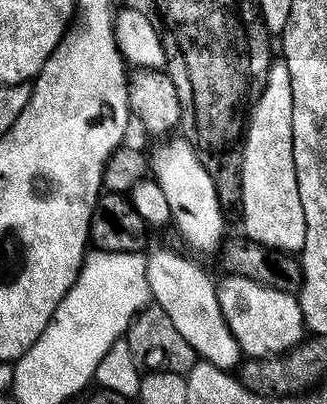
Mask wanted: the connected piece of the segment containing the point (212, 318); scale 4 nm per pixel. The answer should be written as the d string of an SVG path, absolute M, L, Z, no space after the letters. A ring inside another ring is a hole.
M161 249L146 256L146 281L149 284L154 304L161 309L165 309L165 313L169 313L173 325L177 325L177 333L181 333L181 337L185 337L185 341L189 341L189 345L202 362L212 363L215 367L224 369L238 368L241 362L241 352L219 308L217 287L213 279L211 283L210 277L207 276L201 268L195 267L191 260L173 251ZM163 291L183 292L181 292L180 295L166 295Z

